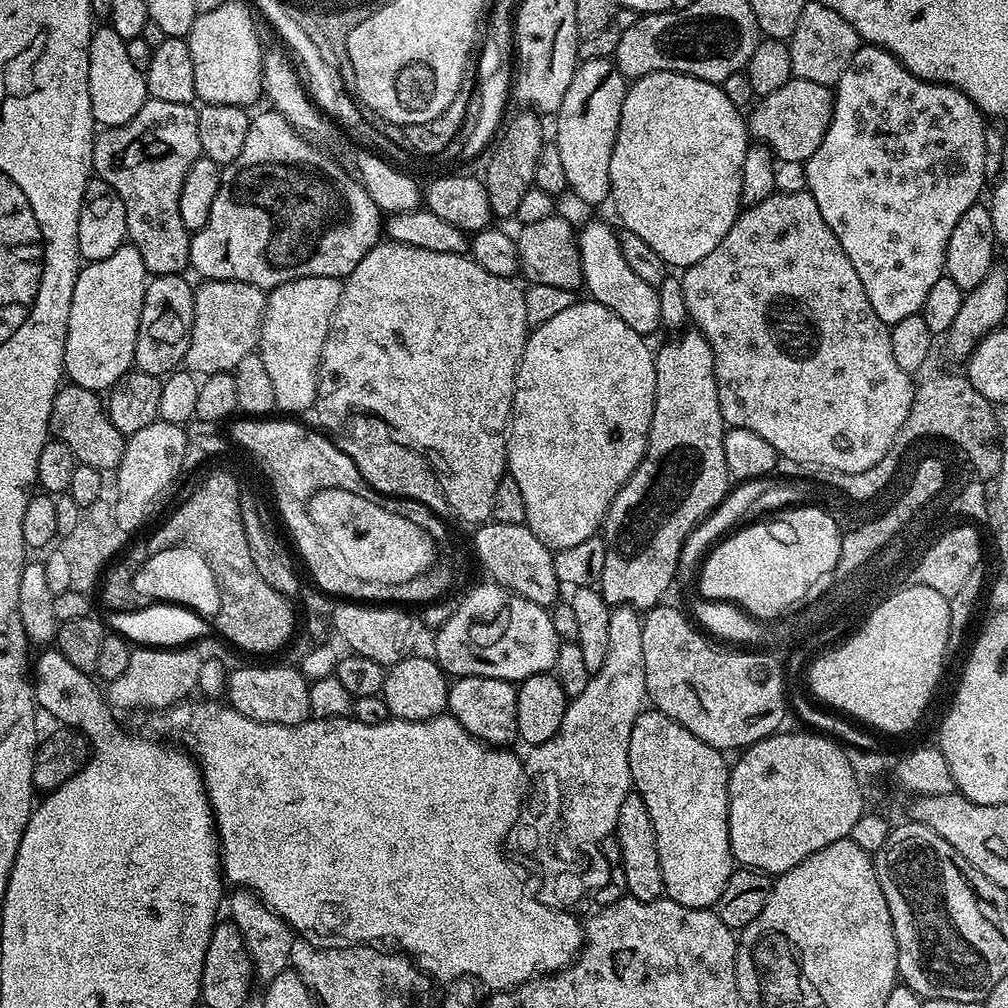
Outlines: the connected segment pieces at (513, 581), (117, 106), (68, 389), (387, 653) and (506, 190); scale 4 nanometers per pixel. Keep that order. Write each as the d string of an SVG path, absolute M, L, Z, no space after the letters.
M492 520L479 525L473 532L476 533L472 536L472 548L489 581L500 584L543 608L551 609L561 599L562 585L554 574L553 549L547 548L528 529L527 524L507 524Z
M100 26L95 29L90 38L90 62L88 63L88 89L90 90L90 106L97 125L104 128L117 128L138 110L150 98L148 83L144 81L144 73L134 67L130 53L126 51L127 40L118 38L111 26Z
M71 382L65 383L56 391L52 403L52 422L50 432L53 437L66 442L74 450L77 461L105 474L118 468L124 453L125 436L110 422L108 409L101 393L91 392Z
M340 602L332 609L332 627L335 635L340 635L344 639L344 644L349 653L370 658L374 662L391 666L402 662L407 656L413 655L417 651L416 643L420 640L420 620L416 616L411 616L400 606L373 606L365 602Z
M520 110L512 121L508 120L503 125L502 135L504 134L504 137L500 136L491 149L492 157L489 158L488 165L484 168L482 179L486 186L486 194L490 198L490 210L493 217L515 217L526 190L534 187L534 166L538 166L538 154L542 154L542 146L546 142L540 120L541 117L537 113L531 110Z

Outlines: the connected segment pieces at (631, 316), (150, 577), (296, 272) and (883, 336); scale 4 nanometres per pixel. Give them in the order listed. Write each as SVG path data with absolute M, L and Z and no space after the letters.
M592 220L578 232L580 246L580 261L584 275L583 287L588 288L587 295L598 301L606 310L614 310L630 330L639 336L651 337L655 328L661 327L659 316L659 294L657 288L650 286L650 282L642 282L634 270L622 258L622 246L617 229L612 229L604 220Z
M181 546L151 553L142 570L134 574L134 590L137 597L148 602L180 604L205 618L215 618L218 614L220 587L214 578L214 570L210 570L206 558L195 548Z
M275 110L267 111L255 113L252 116L250 130L246 134L246 142L242 146L242 154L238 154L238 158L234 158L232 164L223 165L218 195L214 198L214 206L210 208L210 218L206 218L206 226L202 226L202 230L191 233L192 241L190 242L190 258L188 259L191 271L196 271L204 280L246 282L265 290L277 288L279 284L285 284L303 276L334 276L337 278L349 276L354 270L354 266L358 266L358 262L362 262L362 258L366 258L368 251L374 245L381 243L382 211L374 204L373 199L348 168L347 172L330 153L323 152L323 147L304 139L282 114Z
M806 190L798 194L774 193L757 204L747 205L737 216L734 226L702 258L702 262L694 262L683 269L680 276L682 294L688 320L710 342L710 350L714 354L714 374L718 386L718 402L720 413L728 428L741 428L758 434L758 438L766 438L770 446L774 446L777 457L793 460L796 464L817 464L820 468L833 468L836 474L858 474L862 470L870 470L886 453L893 451L894 443L900 435L900 428L910 414L912 399L916 393L913 377L894 359L890 347L889 325L874 314L874 306L870 306L870 298L866 298L866 289L862 286L862 278L858 278L854 266L850 266L850 258L846 250L842 250L842 242L834 238L834 230L826 226L826 218L822 218L822 210L818 210L818 202Z

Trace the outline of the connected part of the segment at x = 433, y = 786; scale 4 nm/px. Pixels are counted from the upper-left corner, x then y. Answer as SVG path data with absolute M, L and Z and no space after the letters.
M189 698L182 700L177 704L173 704L171 708L163 709L161 716L164 717L161 718L160 724L164 727L166 735L173 736L173 738L168 737L173 741L181 740L181 742L176 742L184 745L190 743L192 740L190 752L196 763L200 766L200 776L204 780L204 789L208 792L208 801L212 807L212 816L216 820L216 834L220 838L220 867L222 869L223 879L227 881L229 885L236 884L232 886L235 886L237 889L254 893L271 912L281 916L281 918L292 927L293 933L299 934L301 937L307 938L321 946L364 946L369 942L380 942L376 940L393 940L393 942L397 944L395 947L399 949L401 953L411 957L416 967L419 968L421 972L431 977L433 981L440 980L439 982L447 982L459 976L473 976L481 980L485 988L489 990L516 988L520 984L528 983L528 981L533 978L558 972L562 968L567 968L568 965L580 955L580 950L584 946L584 928L582 924L579 924L579 922L572 917L573 913L568 910L557 910L555 908L544 912L544 908L540 908L540 904L532 904L532 900L528 900L528 896L524 896L524 891L520 888L520 884L516 884L516 875L512 873L512 868L508 868L508 864L504 864L504 860L500 860L500 836L504 836L504 832L508 832L508 824L512 824L512 816L516 816L516 800L520 800L521 779L523 778L521 773L523 767L521 764L521 757L519 755L515 756L512 752L508 752L512 750L504 746L483 744L481 740L471 736L451 714L435 716L429 720L397 720L395 718L390 718L386 722L382 722L382 726L365 726L362 722L358 722L347 716L309 718L294 726L282 726L281 724L254 722L250 718L238 714L230 706L225 706L223 703L221 703L222 705L216 704L220 702L212 698L196 699L197 698Z

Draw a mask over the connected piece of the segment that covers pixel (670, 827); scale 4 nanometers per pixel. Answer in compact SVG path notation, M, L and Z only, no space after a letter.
M655 710L641 711L634 722L634 730L630 730L630 774L632 787L646 802L646 810L650 810L650 822L654 822L654 834L658 842L658 866L662 866L662 882L664 883L664 896L669 900L678 902L682 906L691 908L712 908L722 898L722 890L726 890L726 882L730 882L734 871L734 861L730 850L730 830L728 829L728 774L729 761L724 761L725 753L718 748L711 748L702 742L690 730L686 730L678 722L674 722L666 714Z

